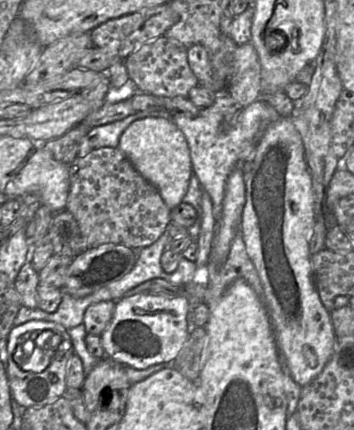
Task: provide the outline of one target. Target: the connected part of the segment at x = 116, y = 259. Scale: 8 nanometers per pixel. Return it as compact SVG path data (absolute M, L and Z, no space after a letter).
M111 243L102 244L82 252L73 259L67 269L62 295L66 293L75 298L83 298L119 281L133 269L136 263L136 253L137 250L130 247Z

